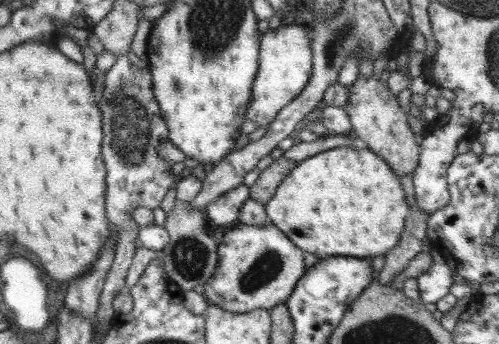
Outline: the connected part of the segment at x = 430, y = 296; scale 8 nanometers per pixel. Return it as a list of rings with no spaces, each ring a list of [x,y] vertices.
[[[436,246],[430,248],[428,252],[432,255],[432,266],[416,278],[420,300],[424,304],[440,301],[449,293],[450,286],[454,283],[453,271],[438,251]]]

